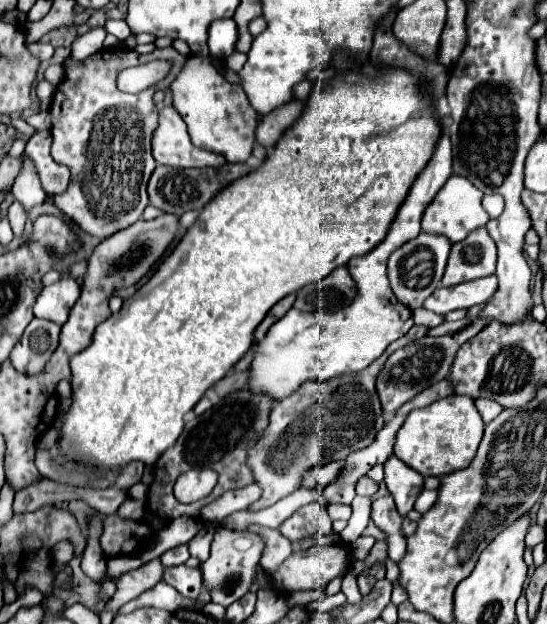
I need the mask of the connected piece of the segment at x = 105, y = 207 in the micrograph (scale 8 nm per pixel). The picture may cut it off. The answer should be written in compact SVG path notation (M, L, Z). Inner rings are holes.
M173 46L157 48L151 54L139 54L135 50L115 48L115 50L99 50L85 60L73 60L71 56L65 58L65 62L63 62L65 80L57 86L57 92L55 92L51 108L49 108L51 136L53 136L51 156L57 164L65 164L69 168L71 178L69 178L67 190L63 194L55 196L55 206L65 216L69 216L83 232L107 238L107 236L135 224L141 218L145 206L149 204L147 182L155 170L155 158L151 156L151 138L159 124L159 108L153 102L153 94L157 90L165 90L177 78L177 74L185 66L185 60L187 60L187 56L179 54ZM157 58L173 62L171 74L161 84L155 84L153 88L147 88L145 92L139 92L139 94L125 94L117 88L115 78L121 70L149 62L149 60L157 60Z

